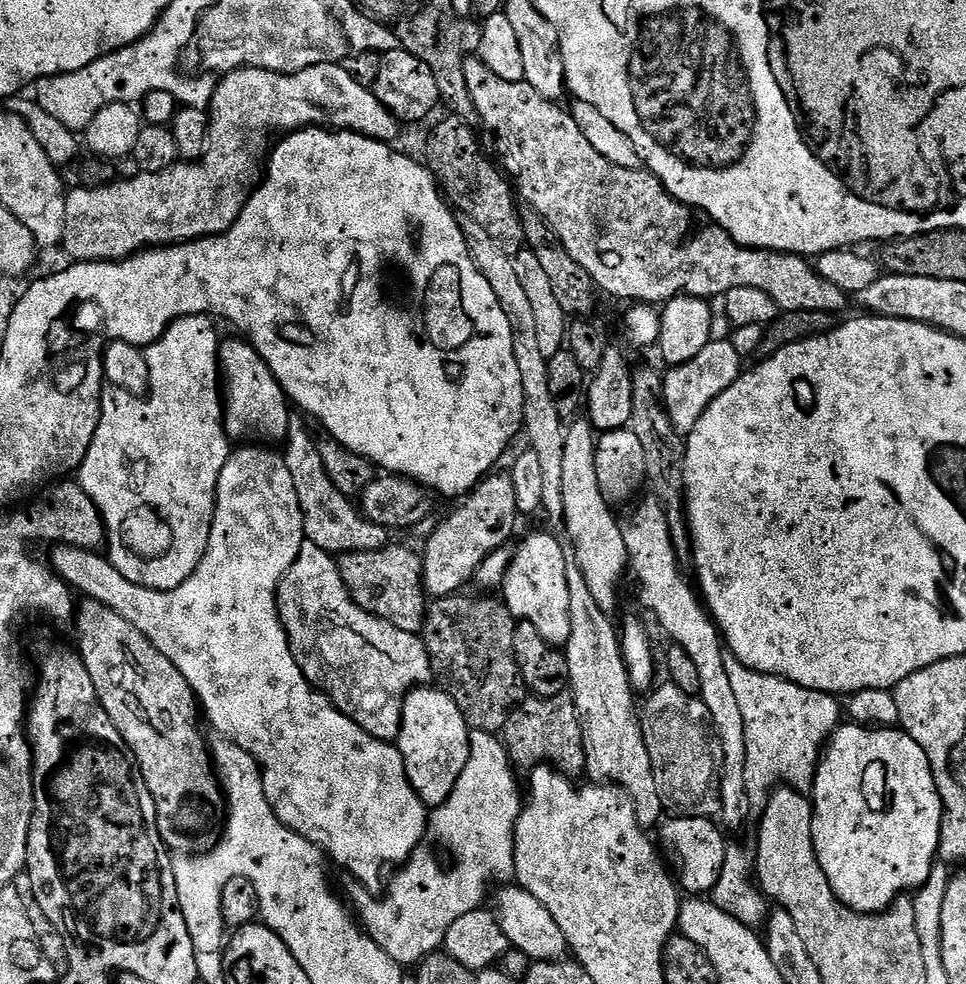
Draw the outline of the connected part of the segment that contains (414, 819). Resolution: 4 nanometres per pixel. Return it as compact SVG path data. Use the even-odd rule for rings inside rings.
M240 446L237 449L237 452L235 449L229 455L226 466L222 466L220 471L218 486L216 487L216 509L212 519L208 549L204 551L200 558L200 565L190 574L190 578L186 578L186 582L182 582L177 588L172 588L168 592L158 592L154 588L143 588L141 584L130 582L130 578L122 578L122 574L118 574L118 570L111 560L105 558L99 551L72 548L69 544L62 544L51 549L50 567L77 593L85 592L83 595L87 599L97 600L99 604L105 604L110 610L122 614L122 618L126 618L126 622L130 622L130 626L134 626L134 630L142 630L142 634L146 634L148 641L166 658L170 658L170 662L174 662L174 666L178 666L182 678L186 678L186 682L196 693L196 699L207 723L209 720L225 736L221 736L225 741L231 742L237 748L246 750L255 758L256 763L265 773L273 772L284 783L284 788L288 791L288 800L296 807L297 814L320 835L321 841L319 840L319 843L322 845L327 859L329 861L332 859L334 863L341 864L342 867L340 868L351 875L359 887L369 893L376 894L385 887L386 875L384 876L384 871L391 864L403 865L412 857L412 853L425 843L424 836L426 840L426 833L430 828L430 812L418 798L418 794L412 788L412 783L408 780L406 766L399 747L387 740L374 738L369 732L362 730L362 726L358 726L358 722L346 718L346 714L342 714L333 706L331 698L326 693L314 688L310 681L304 677L304 671L298 666L294 655L291 654L287 632L283 628L279 618L279 610L276 608L276 597L280 580L294 566L295 559L298 558L299 551L302 550L306 541L303 522L304 511L299 504L298 493L294 488L293 475L290 474L289 467L286 466L283 455L279 451L268 446Z

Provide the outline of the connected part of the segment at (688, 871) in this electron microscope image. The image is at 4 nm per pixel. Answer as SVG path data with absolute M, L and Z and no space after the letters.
M680 814L675 818L668 818L672 820L665 819L658 828L659 847L667 863L674 869L674 876L679 887L688 894L711 893L722 874L722 866L728 853L724 836L720 833L721 825L719 823L716 825L712 820L703 820L702 817L703 815L700 814L694 816Z

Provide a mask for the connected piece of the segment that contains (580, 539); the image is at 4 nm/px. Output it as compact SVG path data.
M580 418L567 429L564 438L564 457L562 458L562 502L564 518L562 527L572 539L570 552L575 567L579 568L594 602L605 610L612 610L616 604L616 595L620 592L620 583L624 580L624 571L630 568L624 530L621 521L611 512L610 503L603 496L595 470L598 436L587 419Z

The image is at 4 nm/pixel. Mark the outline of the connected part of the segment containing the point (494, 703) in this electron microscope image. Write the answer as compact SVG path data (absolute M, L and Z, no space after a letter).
M442 596L427 605L422 639L432 660L432 675L462 710L469 729L499 733L516 705L525 699L524 679L520 677L514 654L514 630L518 623L503 599L479 600L476 596Z

